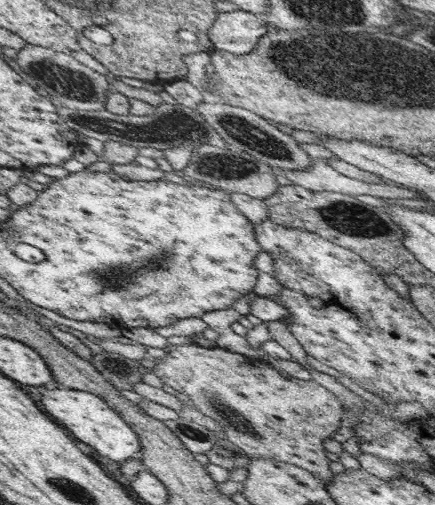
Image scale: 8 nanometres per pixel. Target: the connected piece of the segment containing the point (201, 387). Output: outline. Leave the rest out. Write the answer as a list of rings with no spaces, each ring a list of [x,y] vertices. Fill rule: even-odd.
[[[194,343],[175,345],[170,352],[155,361],[153,372],[177,392],[191,398],[192,404],[219,423],[227,442],[236,445],[244,454],[253,459],[277,460],[302,470],[307,470],[323,484],[331,483],[333,473],[329,468],[323,440],[334,436],[335,430],[345,420],[342,404],[329,389],[313,380],[282,376],[278,370],[261,359],[253,359],[219,347],[209,348]]]

